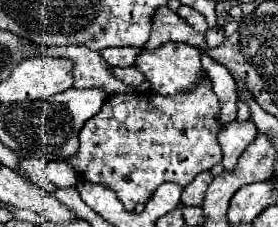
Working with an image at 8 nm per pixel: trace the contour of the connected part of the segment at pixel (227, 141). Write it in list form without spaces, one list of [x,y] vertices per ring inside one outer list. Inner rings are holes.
[[[229,122],[221,134],[219,134],[219,144],[223,148],[223,168],[225,172],[233,172],[237,166],[239,156],[243,150],[257,138],[255,124],[249,122]]]

